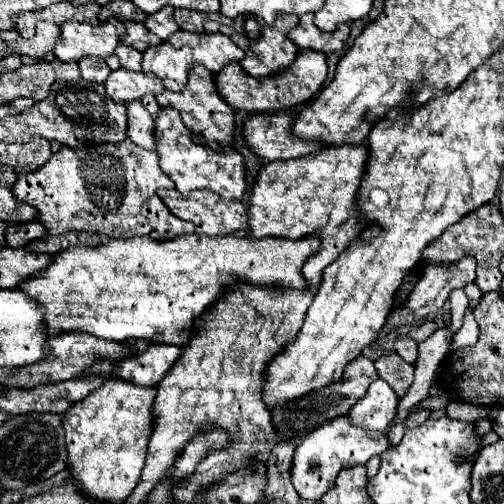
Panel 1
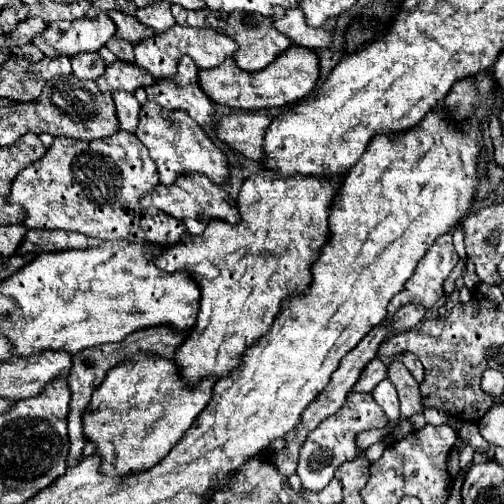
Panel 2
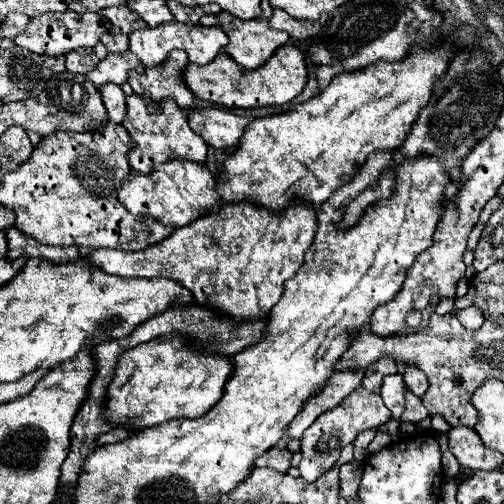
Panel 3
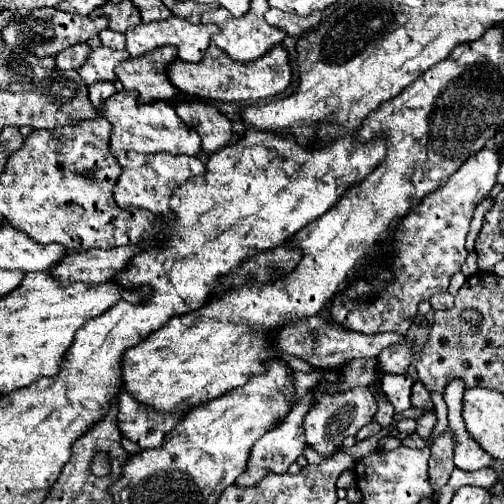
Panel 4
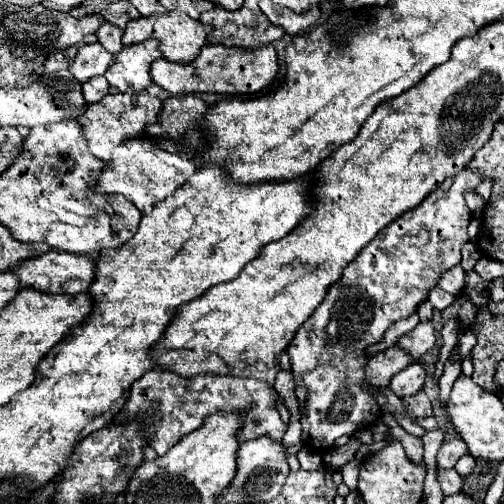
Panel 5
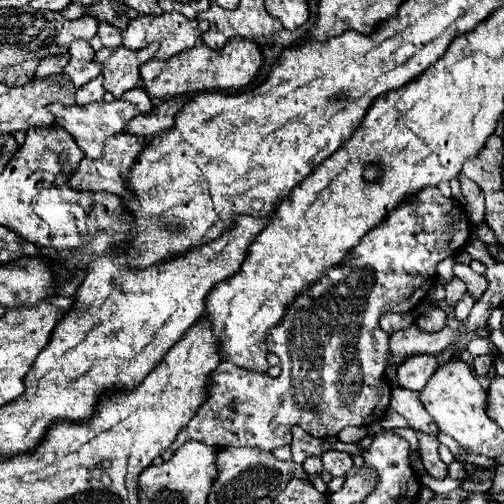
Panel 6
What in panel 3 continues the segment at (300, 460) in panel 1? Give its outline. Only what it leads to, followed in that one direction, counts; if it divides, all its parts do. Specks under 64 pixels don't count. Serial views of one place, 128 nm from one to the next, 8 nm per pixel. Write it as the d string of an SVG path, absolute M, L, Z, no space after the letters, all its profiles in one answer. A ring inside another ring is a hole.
M362 386L354 388L352 394L344 398L344 402L340 402L332 410L324 412L322 416L318 416L316 422L304 431L300 439L302 452L302 459L298 466L300 476L306 482L316 482L322 474L326 474L328 470L332 470L332 466L336 466L336 460L340 458L340 450L344 446L348 446L350 442L354 442L360 432L374 428L374 426L382 426L390 418L392 418L392 414L384 406L384 402L378 394L372 394L372 392L364 390Z

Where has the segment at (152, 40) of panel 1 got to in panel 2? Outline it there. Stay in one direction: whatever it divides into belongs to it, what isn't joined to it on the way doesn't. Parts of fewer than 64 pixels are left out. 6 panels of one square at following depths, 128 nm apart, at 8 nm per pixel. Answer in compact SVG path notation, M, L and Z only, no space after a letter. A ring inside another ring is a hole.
M108 12L108 16L116 24L116 38L128 40L132 44L138 44L140 40L150 38L150 36L156 34L152 28L140 24L134 16L128 16L128 14L122 14L122 12Z

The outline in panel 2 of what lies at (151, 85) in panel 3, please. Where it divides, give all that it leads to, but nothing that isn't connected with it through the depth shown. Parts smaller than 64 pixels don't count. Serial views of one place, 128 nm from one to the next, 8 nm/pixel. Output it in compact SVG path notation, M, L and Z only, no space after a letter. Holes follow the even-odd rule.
M190 56L180 58L180 72L172 80L158 80L154 86L148 86L148 100L156 100L168 110L186 110L200 126L212 124L214 118L214 100L198 84L198 66Z

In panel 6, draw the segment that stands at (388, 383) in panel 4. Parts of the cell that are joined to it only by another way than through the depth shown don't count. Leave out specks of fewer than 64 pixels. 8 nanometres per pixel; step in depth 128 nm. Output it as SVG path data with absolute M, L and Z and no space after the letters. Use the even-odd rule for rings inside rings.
M412 356L408 362L400 364L396 370L398 384L406 390L422 392L426 382L432 378L432 372L436 372L438 364L434 356Z

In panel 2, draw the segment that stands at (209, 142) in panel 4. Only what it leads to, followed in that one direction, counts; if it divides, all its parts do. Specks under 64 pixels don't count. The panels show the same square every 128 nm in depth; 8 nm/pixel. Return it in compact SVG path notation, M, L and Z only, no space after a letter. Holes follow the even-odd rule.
M230 114L218 126L218 138L250 160L266 160L264 136L272 118L266 114Z

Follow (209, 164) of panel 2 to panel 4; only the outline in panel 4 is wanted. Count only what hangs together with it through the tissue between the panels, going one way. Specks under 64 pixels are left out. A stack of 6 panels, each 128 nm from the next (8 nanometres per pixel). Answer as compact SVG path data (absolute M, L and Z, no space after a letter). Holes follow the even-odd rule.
M118 92L108 100L106 108L100 110L100 116L104 116L112 126L112 150L116 160L124 168L140 168L142 164L148 162L148 158L156 152L168 152L168 154L188 154L188 156L198 156L200 152L200 136L192 132L176 116L174 104L166 100L156 100L156 102L138 102L138 92Z

